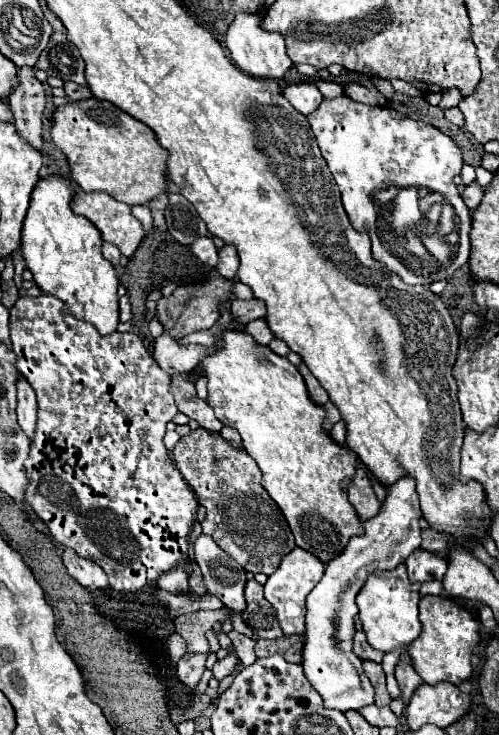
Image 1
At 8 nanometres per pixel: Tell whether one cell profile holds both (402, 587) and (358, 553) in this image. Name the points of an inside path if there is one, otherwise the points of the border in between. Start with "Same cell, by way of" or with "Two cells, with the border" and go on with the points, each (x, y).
Two cells, with the border (358, 615), (359, 608), (355, 599), (360, 588), (363, 588), (366, 578), (378, 570), (393, 570), (396, 569), (398, 564), (405, 563)

